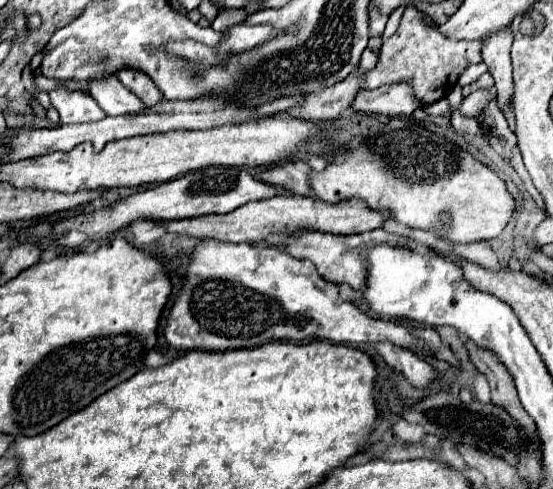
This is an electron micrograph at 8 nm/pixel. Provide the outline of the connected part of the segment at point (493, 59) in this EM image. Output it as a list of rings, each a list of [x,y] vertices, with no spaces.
[[[506,29],[502,33],[496,33],[494,37],[486,39],[482,45],[482,57],[488,65],[488,71],[492,73],[496,81],[498,91],[498,107],[502,109],[508,125],[512,131],[516,131],[514,121],[514,79],[512,79],[512,65],[510,65],[510,45],[512,45],[512,31]]]

